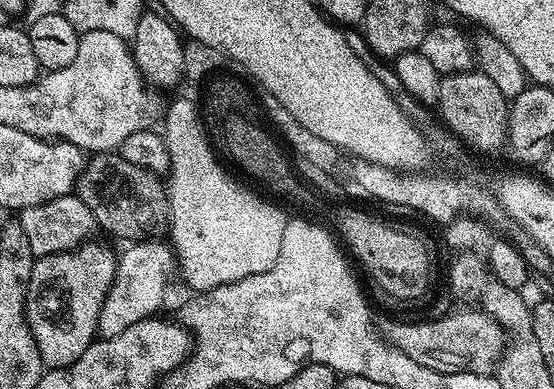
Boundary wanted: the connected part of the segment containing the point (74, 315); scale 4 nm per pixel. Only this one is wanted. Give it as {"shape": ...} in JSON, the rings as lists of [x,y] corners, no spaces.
{"shape":[[[94,241],[83,244],[84,253],[78,259],[88,263],[88,277],[86,285],[80,289],[70,291],[70,307],[60,307],[58,311],[38,311],[36,299],[26,299],[26,323],[30,326],[32,337],[36,341],[36,349],[40,349],[42,361],[48,361],[51,367],[68,367],[68,361],[75,362],[87,351],[98,335],[98,318],[100,309],[104,305],[104,297],[114,280],[118,268],[115,252]]]}

